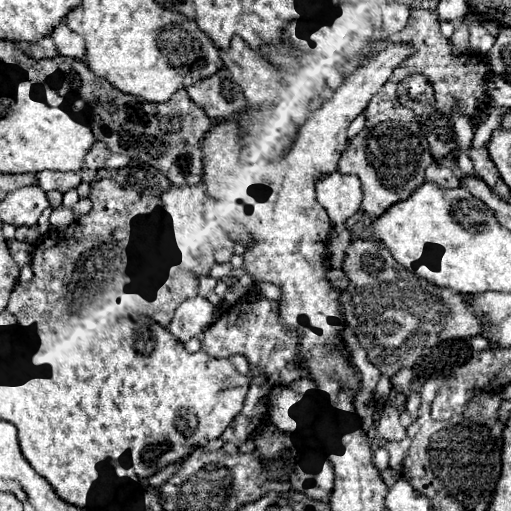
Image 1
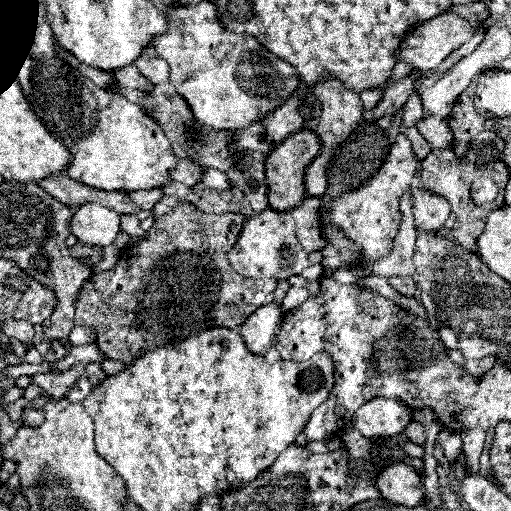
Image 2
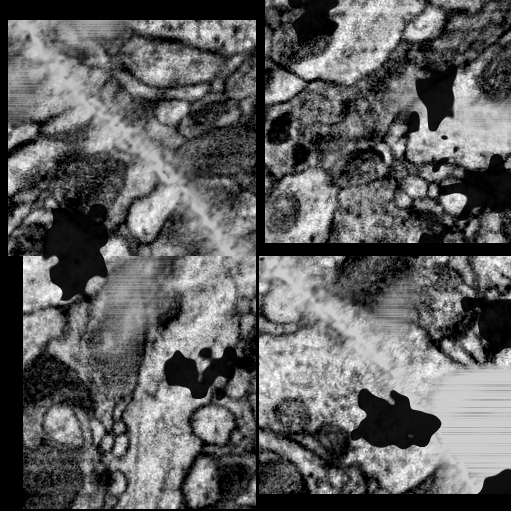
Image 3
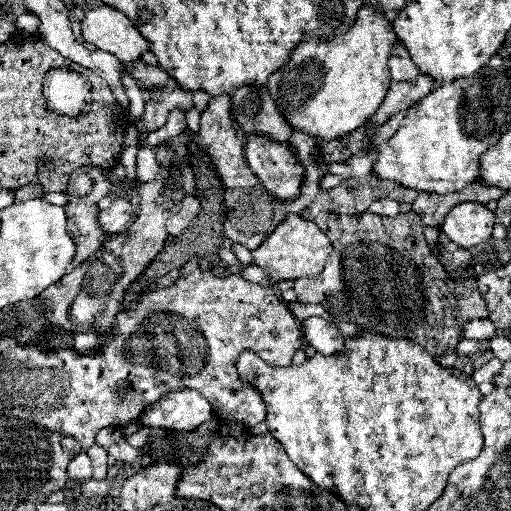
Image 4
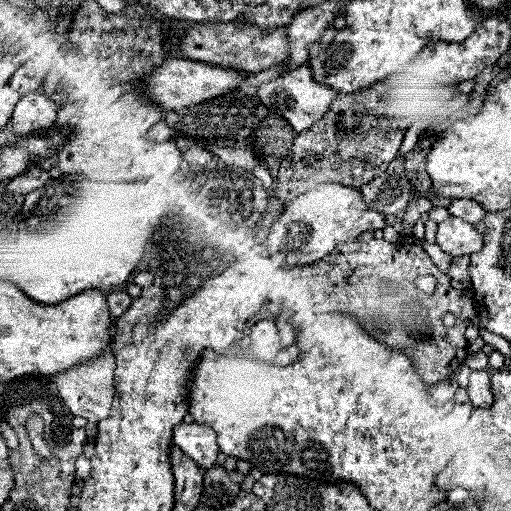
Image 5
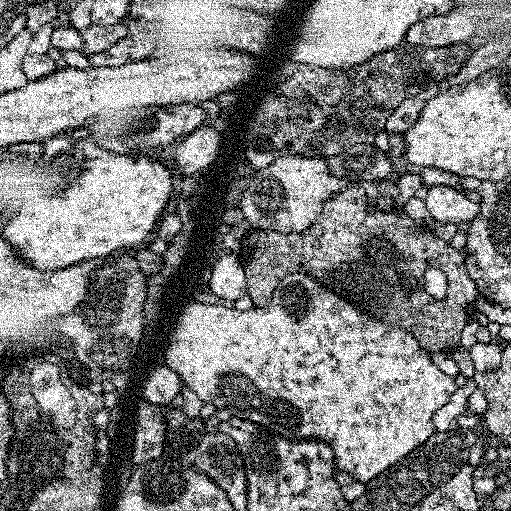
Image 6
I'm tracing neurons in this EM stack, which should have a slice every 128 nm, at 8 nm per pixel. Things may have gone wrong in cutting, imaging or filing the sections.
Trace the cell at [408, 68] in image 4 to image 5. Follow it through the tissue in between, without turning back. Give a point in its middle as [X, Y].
[448, 64]

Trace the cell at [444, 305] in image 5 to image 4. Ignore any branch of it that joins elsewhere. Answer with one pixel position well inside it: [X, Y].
[383, 275]

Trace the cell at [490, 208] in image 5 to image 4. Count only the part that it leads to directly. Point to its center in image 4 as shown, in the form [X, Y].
[439, 149]

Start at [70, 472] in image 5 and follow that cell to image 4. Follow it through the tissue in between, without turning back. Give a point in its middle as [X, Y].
[21, 465]

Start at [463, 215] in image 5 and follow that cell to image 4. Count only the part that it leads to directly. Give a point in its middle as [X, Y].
[403, 195]

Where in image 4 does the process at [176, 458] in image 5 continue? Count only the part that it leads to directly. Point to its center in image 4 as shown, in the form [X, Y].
[155, 486]

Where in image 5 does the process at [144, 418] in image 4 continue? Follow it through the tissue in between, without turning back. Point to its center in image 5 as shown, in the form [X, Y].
[198, 441]

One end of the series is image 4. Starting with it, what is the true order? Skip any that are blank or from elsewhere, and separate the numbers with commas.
4, 2, 1, 3, 6, 5

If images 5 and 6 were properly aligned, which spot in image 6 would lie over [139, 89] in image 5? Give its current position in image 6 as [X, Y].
[195, 67]

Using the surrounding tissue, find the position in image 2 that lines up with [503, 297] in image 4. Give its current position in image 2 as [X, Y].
[66, 304]

